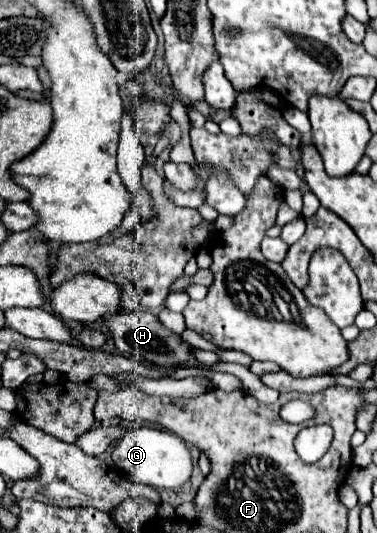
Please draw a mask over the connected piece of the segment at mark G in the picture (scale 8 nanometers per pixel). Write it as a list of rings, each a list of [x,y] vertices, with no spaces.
[[[135,428],[127,432],[113,448],[111,454],[115,466],[133,482],[147,484],[155,488],[177,488],[185,484],[191,476],[191,454],[185,442],[171,432],[163,432],[159,428]]]

